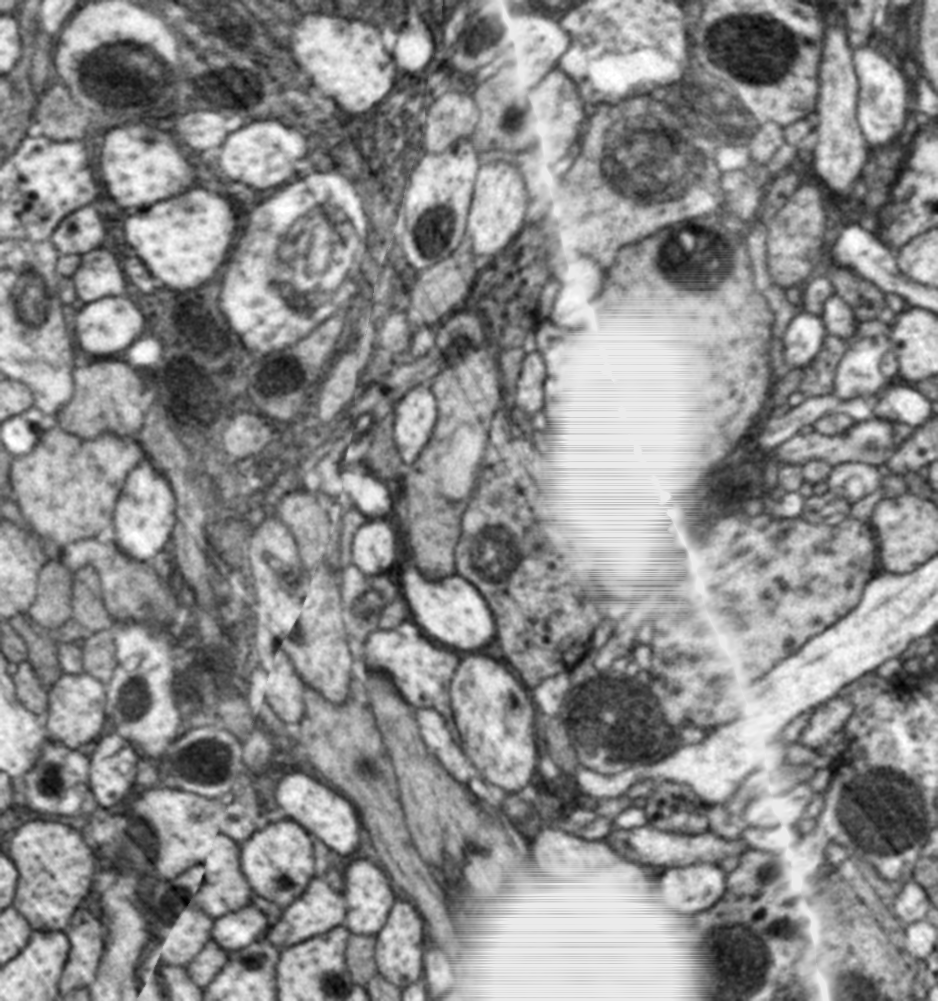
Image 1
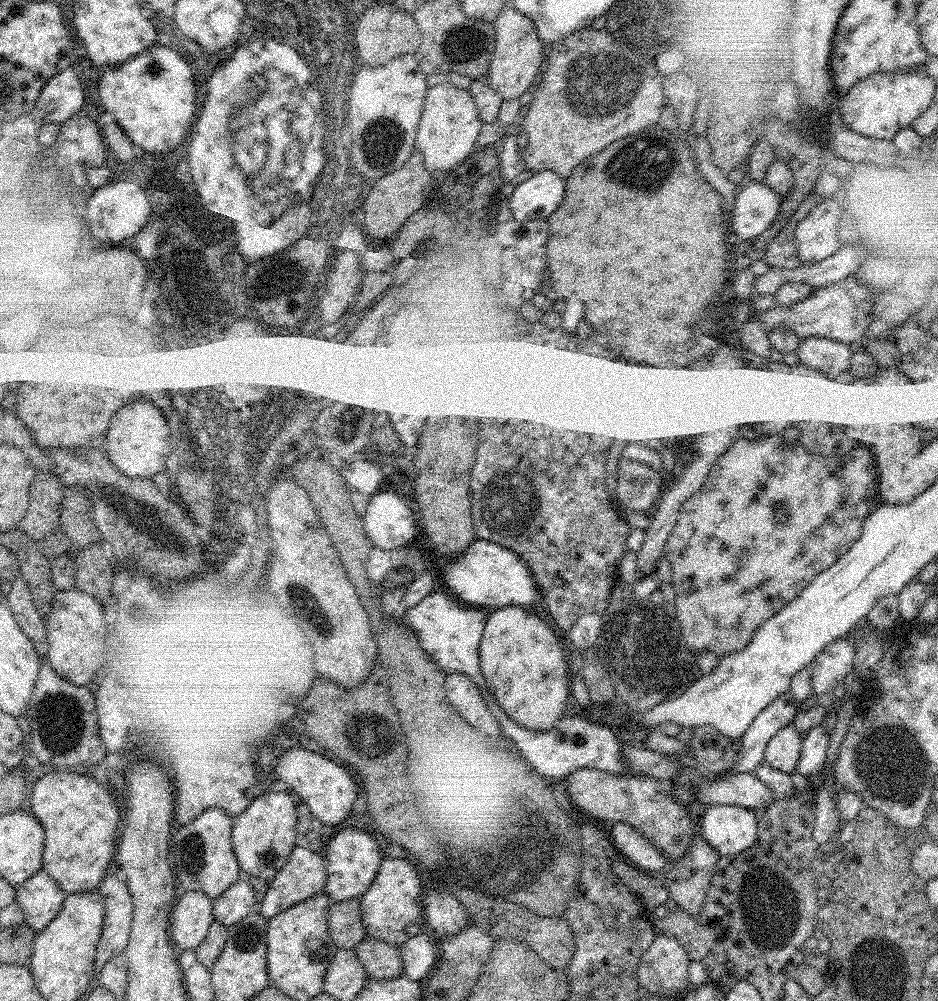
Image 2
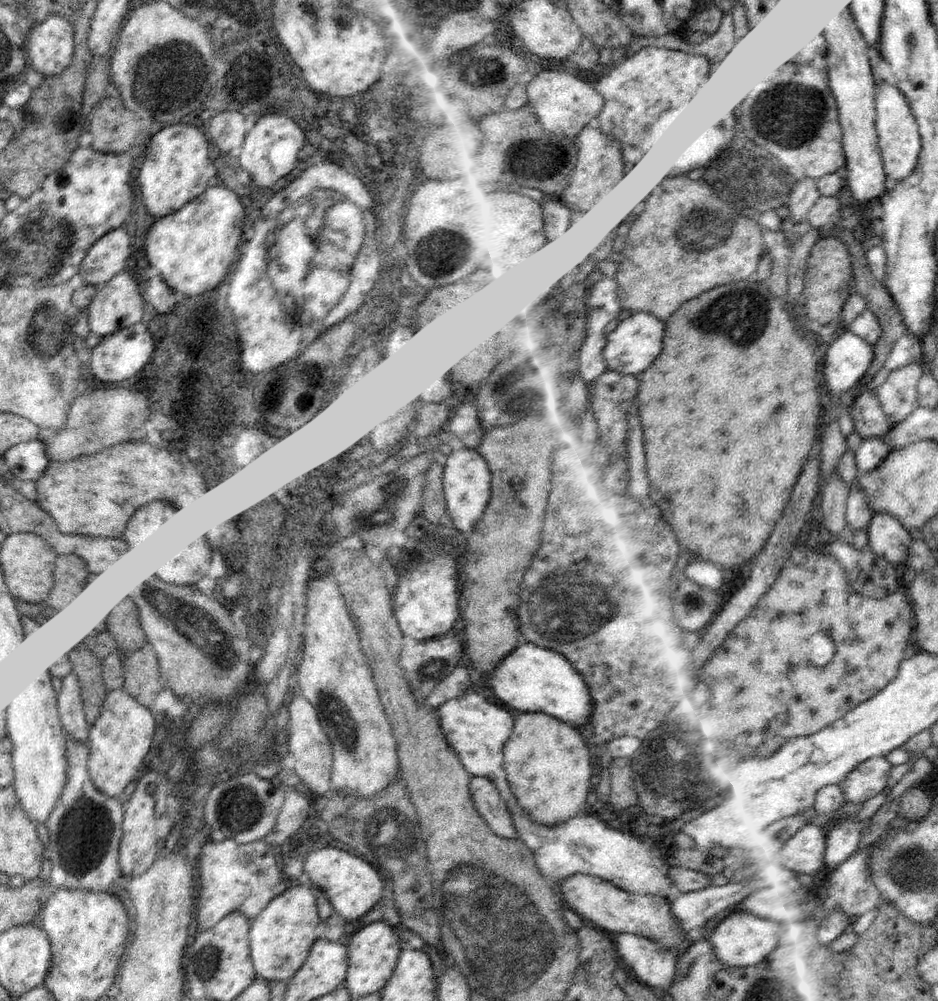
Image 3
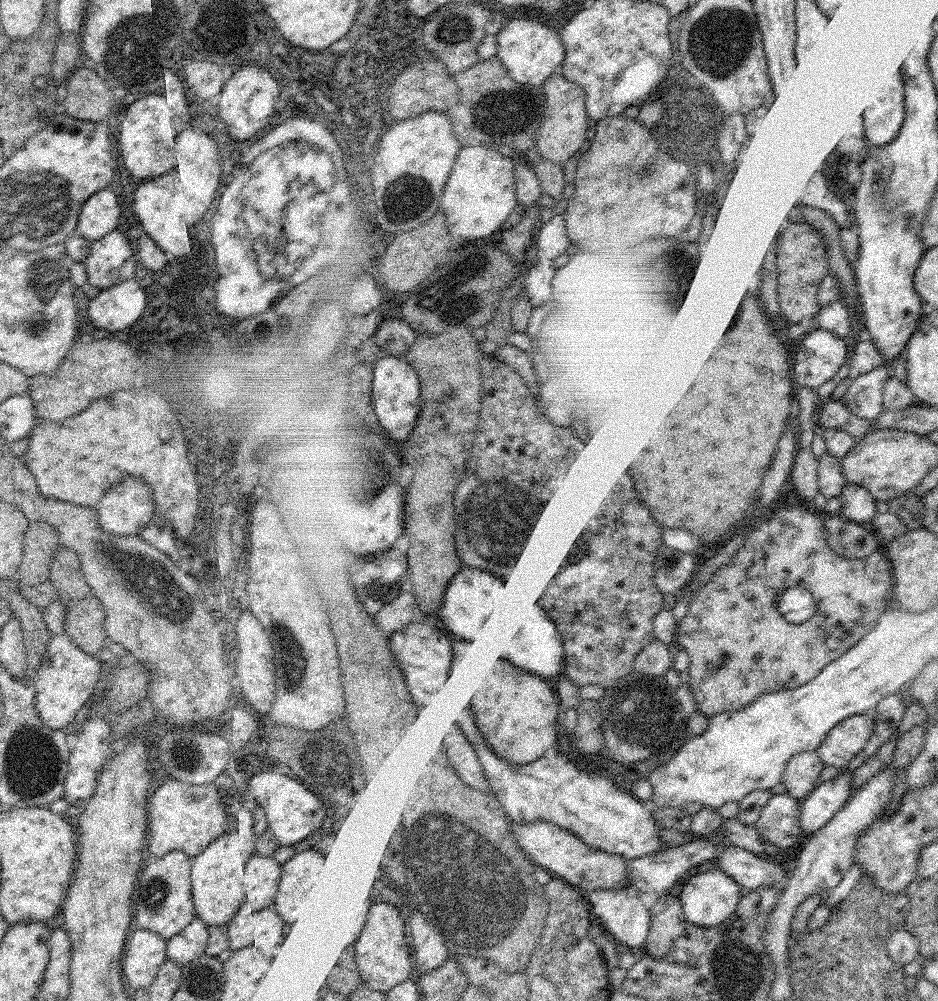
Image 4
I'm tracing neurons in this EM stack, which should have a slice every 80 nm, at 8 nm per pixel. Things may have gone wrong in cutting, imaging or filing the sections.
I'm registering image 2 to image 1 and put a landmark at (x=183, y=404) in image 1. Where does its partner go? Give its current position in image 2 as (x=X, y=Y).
(x=186, y=300)

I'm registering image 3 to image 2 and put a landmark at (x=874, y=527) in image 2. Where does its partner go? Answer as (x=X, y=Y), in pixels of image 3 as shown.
(x=910, y=672)

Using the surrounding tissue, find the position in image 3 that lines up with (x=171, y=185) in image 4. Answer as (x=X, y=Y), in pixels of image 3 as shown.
(x=188, y=215)

